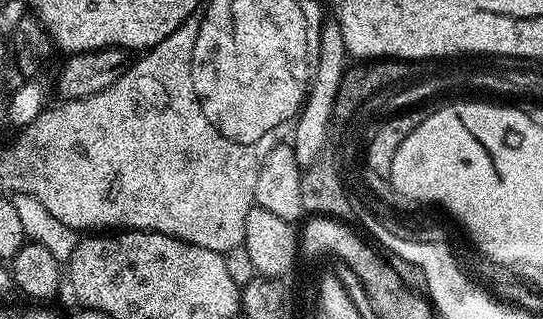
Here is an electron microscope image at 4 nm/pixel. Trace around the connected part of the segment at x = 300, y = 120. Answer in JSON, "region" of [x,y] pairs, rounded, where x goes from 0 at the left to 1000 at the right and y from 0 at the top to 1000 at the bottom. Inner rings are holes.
{"region":[[[610,63],[589,85],[584,182],[586,207],[580,213],[578,245],[569,257],[565,307],[545,367],[540,395],[543,408],[540,433],[536,433],[541,492],[558,527],[573,517],[580,476],[595,451],[595,408],[610,392],[613,332],[621,320],[622,273],[628,263],[628,245],[639,226],[639,147],[628,110],[622,66]]]}

